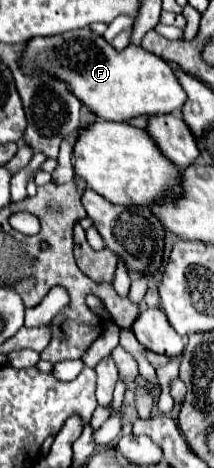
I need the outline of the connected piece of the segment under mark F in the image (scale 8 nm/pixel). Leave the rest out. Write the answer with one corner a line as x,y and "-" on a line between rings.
89,26
27,40
19,66
27,76
47,74
65,82
67,90
79,98
91,114
113,122
127,122
143,114
169,114
179,110
187,98
181,84
175,80
171,66
163,58
135,44
129,44
125,50
115,50

